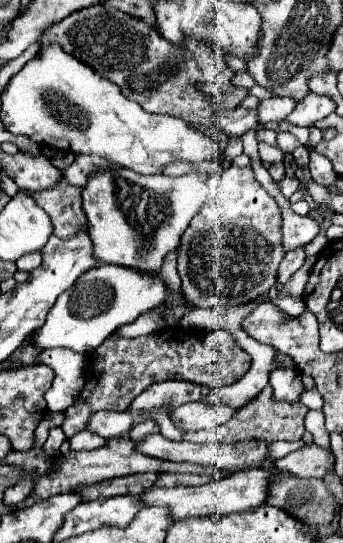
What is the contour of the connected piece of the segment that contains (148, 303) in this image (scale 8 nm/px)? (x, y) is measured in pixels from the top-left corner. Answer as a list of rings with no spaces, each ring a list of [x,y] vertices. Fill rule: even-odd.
[[[103,264],[85,272],[71,292],[63,292],[55,306],[49,310],[43,328],[39,328],[31,336],[31,344],[35,348],[71,348],[79,354],[91,354],[109,334],[113,334],[119,326],[133,322],[143,312],[163,306],[171,296],[165,280],[155,272],[135,270],[117,264]]]

